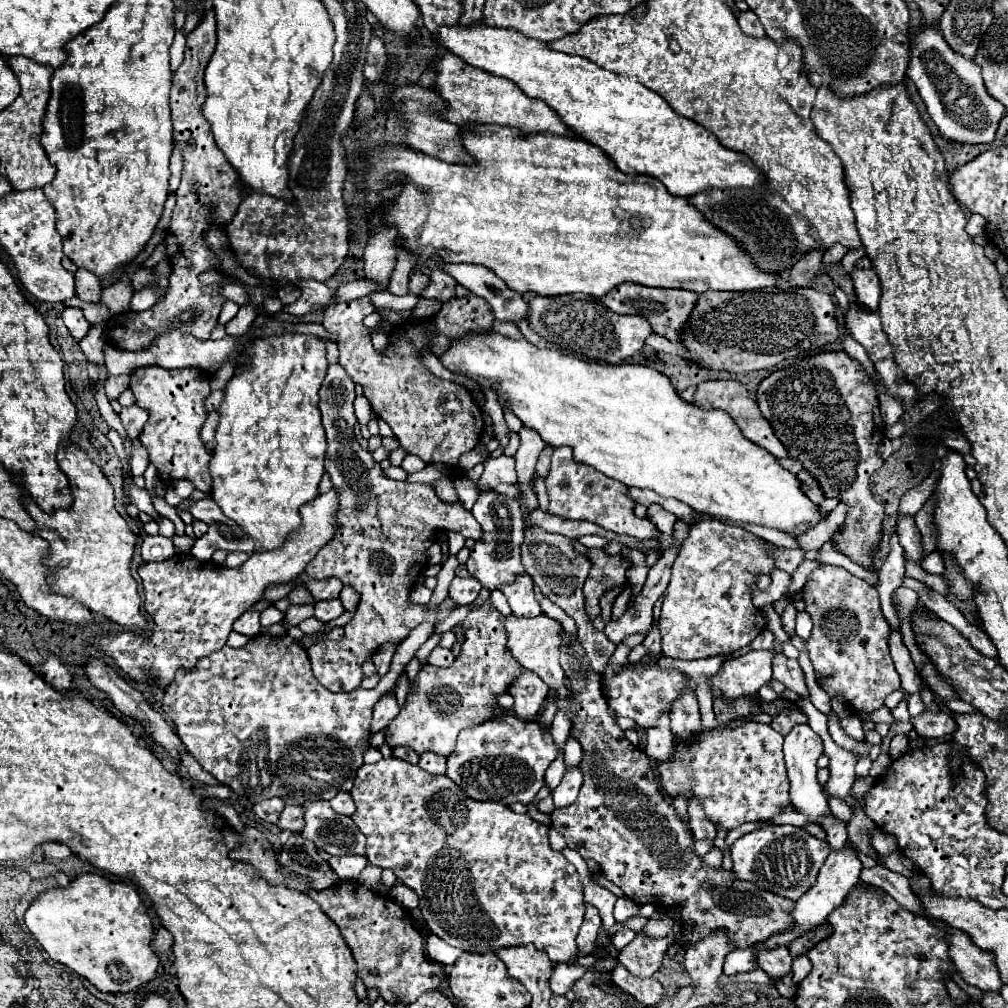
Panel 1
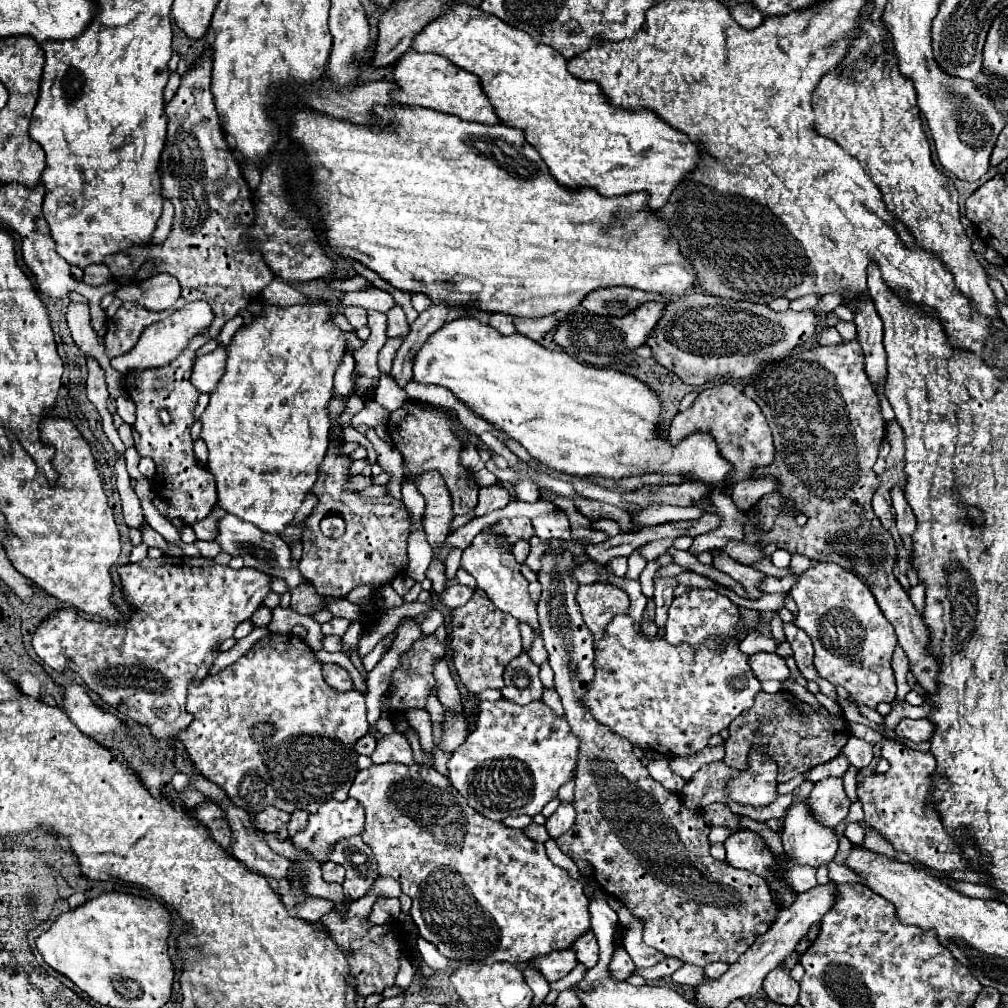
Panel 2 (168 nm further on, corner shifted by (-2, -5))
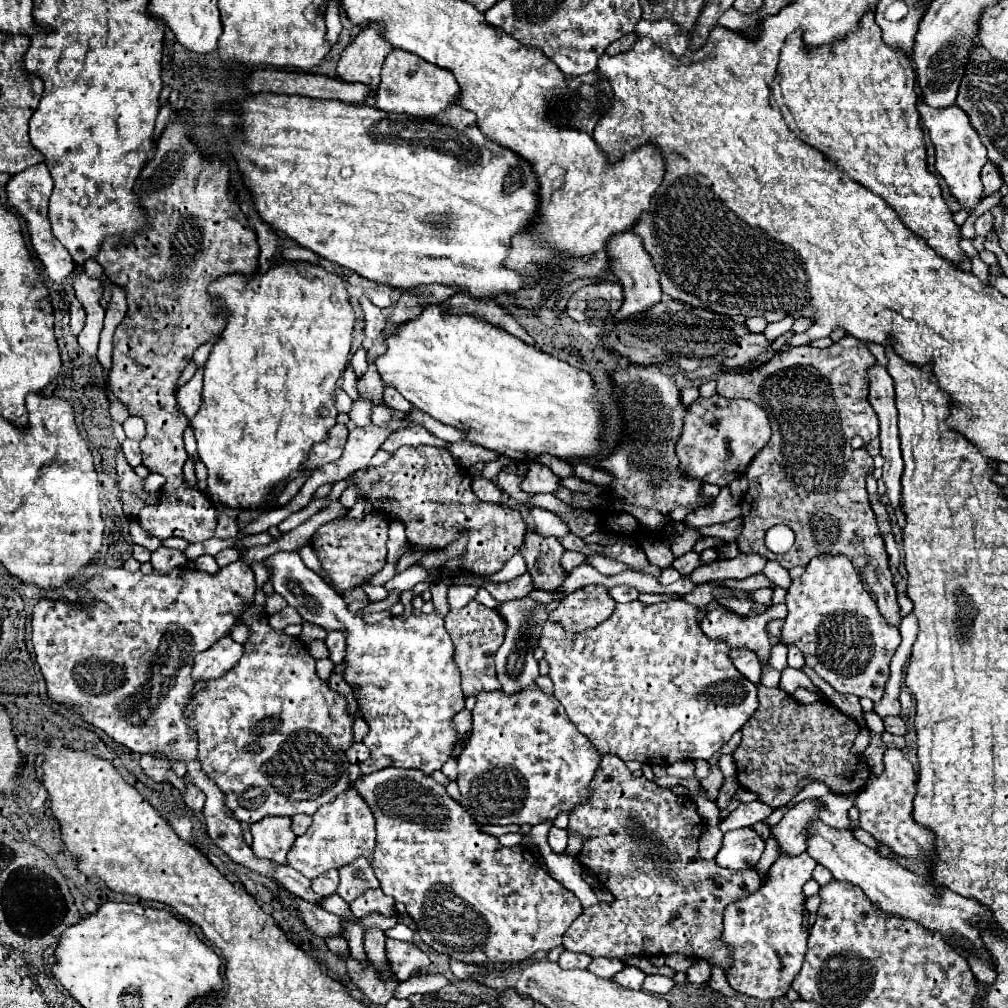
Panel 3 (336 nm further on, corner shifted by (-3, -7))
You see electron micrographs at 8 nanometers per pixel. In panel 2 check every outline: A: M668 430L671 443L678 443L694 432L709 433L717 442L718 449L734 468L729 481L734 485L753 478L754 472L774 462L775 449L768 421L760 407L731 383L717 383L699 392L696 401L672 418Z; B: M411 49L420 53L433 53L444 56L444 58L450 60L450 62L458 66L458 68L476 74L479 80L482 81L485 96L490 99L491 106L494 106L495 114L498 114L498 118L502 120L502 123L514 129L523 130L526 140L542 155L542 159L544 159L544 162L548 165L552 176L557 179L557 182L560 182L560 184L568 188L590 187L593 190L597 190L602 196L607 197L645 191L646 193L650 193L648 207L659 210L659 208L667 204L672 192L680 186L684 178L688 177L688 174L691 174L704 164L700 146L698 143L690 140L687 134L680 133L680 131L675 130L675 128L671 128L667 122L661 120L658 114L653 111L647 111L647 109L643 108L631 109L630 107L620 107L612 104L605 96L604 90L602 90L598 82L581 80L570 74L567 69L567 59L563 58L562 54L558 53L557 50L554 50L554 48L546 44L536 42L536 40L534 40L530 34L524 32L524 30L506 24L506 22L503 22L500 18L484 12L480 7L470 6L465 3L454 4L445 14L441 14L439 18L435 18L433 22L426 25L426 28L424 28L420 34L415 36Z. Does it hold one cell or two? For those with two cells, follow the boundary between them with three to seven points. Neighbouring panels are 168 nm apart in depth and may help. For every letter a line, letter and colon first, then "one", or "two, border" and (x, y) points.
A: one
B: one

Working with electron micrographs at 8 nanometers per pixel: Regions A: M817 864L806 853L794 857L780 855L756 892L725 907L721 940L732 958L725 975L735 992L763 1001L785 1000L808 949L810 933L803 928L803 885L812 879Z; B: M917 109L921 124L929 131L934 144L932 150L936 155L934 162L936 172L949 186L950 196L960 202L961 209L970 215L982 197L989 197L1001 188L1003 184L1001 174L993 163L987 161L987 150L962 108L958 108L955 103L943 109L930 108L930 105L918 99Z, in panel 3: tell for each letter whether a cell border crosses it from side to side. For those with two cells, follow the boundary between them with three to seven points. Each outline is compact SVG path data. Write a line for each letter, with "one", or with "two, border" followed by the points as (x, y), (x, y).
A: one
B: two, border (987, 161), (980, 169), (982, 196)

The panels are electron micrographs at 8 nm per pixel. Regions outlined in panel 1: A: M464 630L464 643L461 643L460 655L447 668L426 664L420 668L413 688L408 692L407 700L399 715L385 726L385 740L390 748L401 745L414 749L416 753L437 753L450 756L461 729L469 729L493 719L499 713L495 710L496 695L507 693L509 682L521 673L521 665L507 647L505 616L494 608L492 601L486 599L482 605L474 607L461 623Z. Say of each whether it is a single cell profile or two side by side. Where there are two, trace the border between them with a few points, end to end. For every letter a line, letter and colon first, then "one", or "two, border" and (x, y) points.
A: one

